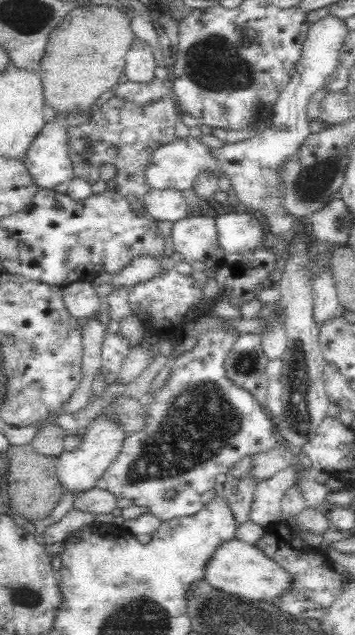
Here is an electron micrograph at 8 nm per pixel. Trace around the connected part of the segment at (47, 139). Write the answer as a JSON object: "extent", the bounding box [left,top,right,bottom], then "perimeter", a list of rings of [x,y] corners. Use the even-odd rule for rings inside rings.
{"extent":[21,119,74,189],"perimeter":[[[58,119],[45,122],[21,160],[38,189],[63,188],[74,175],[68,158],[68,134]]]}

